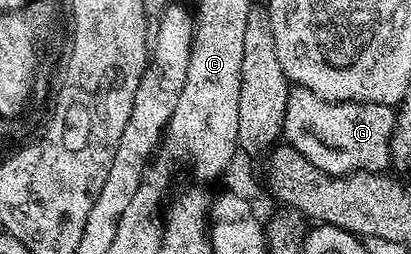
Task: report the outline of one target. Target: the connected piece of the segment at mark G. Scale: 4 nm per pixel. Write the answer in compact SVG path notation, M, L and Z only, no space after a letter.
M297 87L295 94L290 98L289 106L285 112L284 134L289 134L288 146L294 147L311 165L319 165L332 175L352 175L358 171L376 171L378 173L390 166L391 156L389 142L393 136L395 111L388 103L329 103L326 99L320 99L315 93L307 89Z

